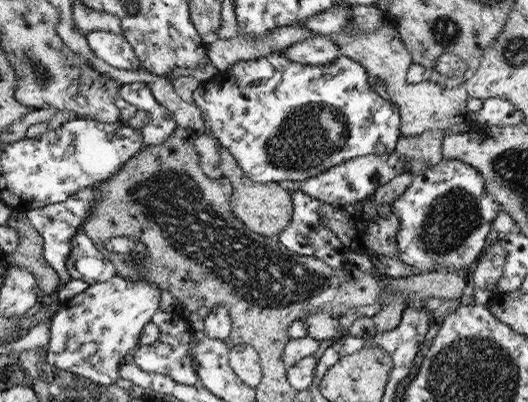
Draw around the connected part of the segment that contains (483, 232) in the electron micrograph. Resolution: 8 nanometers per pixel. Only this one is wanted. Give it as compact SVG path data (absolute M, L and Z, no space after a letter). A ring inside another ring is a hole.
M446 158L430 166L424 174L415 175L404 195L390 205L401 220L400 230L396 236L397 257L404 264L419 269L420 273L428 273L430 269L432 272L437 270L464 272L466 265L470 265L486 247L486 237L492 231L492 221L496 219L501 206L493 196L488 194L485 178L473 164L468 164L464 160Z

